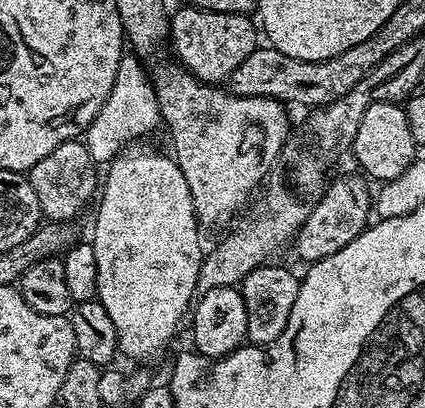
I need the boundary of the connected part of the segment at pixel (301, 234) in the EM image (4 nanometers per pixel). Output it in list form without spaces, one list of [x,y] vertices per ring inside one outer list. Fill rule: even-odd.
[[[354,174],[343,175],[340,179],[332,178],[328,182],[313,213],[309,213],[303,228],[296,233],[293,248],[304,259],[304,264],[316,263],[337,253],[337,249],[345,249],[349,241],[356,239],[369,226],[373,215],[373,191],[367,188],[368,180],[362,174]]]

